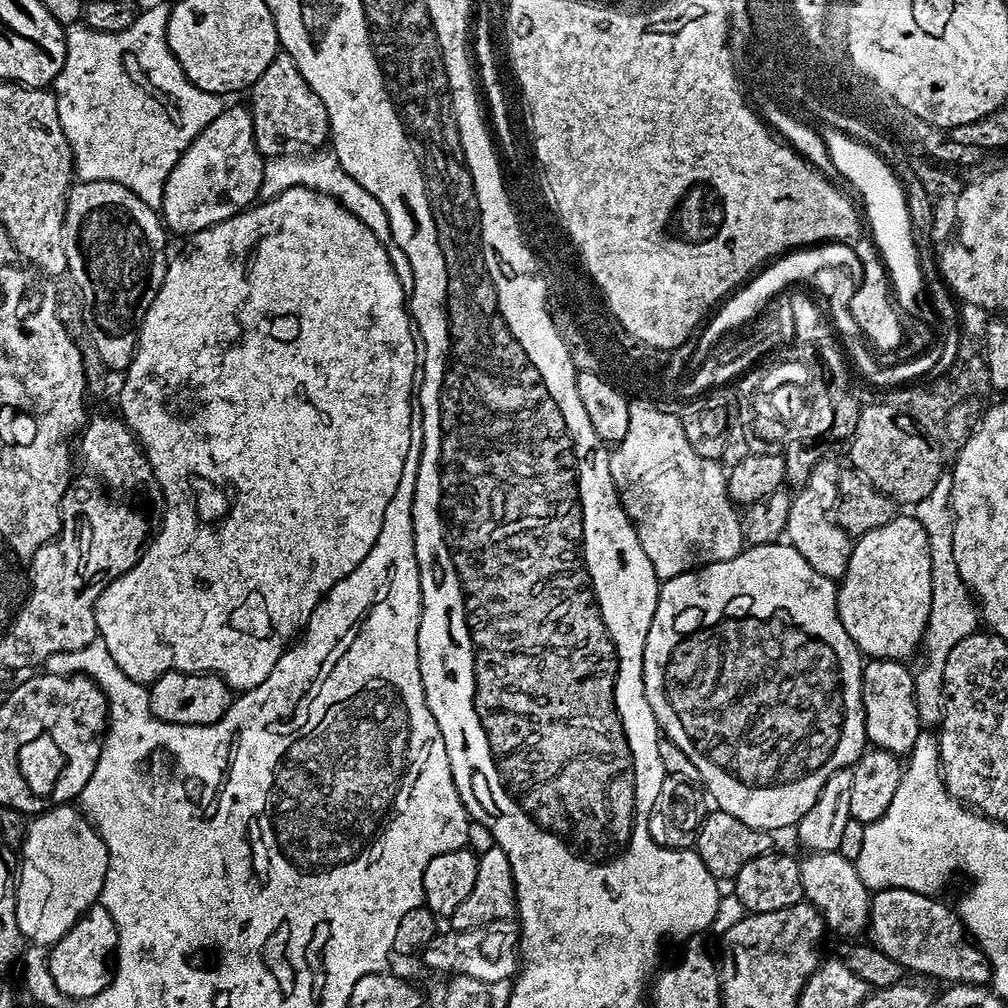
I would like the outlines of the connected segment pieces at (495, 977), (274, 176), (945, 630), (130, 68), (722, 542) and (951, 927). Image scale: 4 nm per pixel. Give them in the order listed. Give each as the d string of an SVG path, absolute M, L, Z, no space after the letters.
M499 919L474 930L454 931L451 928L437 933L420 954L420 959L432 970L446 972L448 976L461 976L469 981L496 983L513 979L519 971L520 923L517 919Z
M316 150L311 154L289 154L287 156L273 156L265 159L262 170L262 186L260 196L264 200L282 194L287 188L314 188L317 192L325 192L333 196L337 203L346 210L350 210L360 221L374 233L379 240L391 241L390 222L386 218L386 210L382 210L382 202L374 194L370 194L338 162L338 158L328 150Z
M941 474L934 490L922 498L922 502L914 505L916 521L926 530L926 538L930 546L932 559L932 601L930 602L930 618L928 630L924 634L922 656L928 668L942 670L946 666L946 658L950 658L950 650L962 642L962 638L973 636L981 627L982 617L979 607L966 585L962 582L962 574L949 570L954 554L954 530L952 529L952 478Z
M167 3L165 5L156 4L153 8L146 9L145 12L141 11L137 15L136 21L128 29L121 32L98 32L83 22L71 25L64 34L66 38L66 62L62 62L62 70L50 85L51 91L56 93L56 101L58 102L58 122L62 122L66 142L70 142L72 167L75 175L81 181L118 182L122 186L126 186L126 190L138 194L138 198L142 198L142 202L146 202L146 206L154 209L159 209L164 193L164 183L166 178L170 178L170 170L174 170L180 155L190 146L190 142L194 142L194 138L198 138L200 131L210 122L214 122L214 118L218 118L218 114L222 114L226 107L223 95L207 92L198 86L194 86L194 82L190 82L190 78L186 78L178 58L174 58L174 54L168 45L169 11L170 8Z
M635 399L629 403L628 409L630 422L626 426L626 434L615 441L608 458L610 474L620 496L620 505L631 518L638 542L642 542L642 550L646 550L646 558L650 558L656 577L663 582L694 568L703 568L706 564L726 562L744 551L746 541L742 516L728 494L725 469L715 460L702 458L702 454L690 447L675 411L667 412L664 408L655 408Z
M882 889L871 897L866 929L870 942L882 954L894 958L909 973L921 972L936 980L954 984L987 985L992 978L992 964L987 954L973 942L959 915L936 900L935 895L906 889Z

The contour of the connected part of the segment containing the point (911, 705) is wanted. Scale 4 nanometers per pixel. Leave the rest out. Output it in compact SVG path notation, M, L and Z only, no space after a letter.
M869 659L862 674L862 702L868 744L907 757L922 729L920 708L916 705L916 680L907 663L899 660Z

